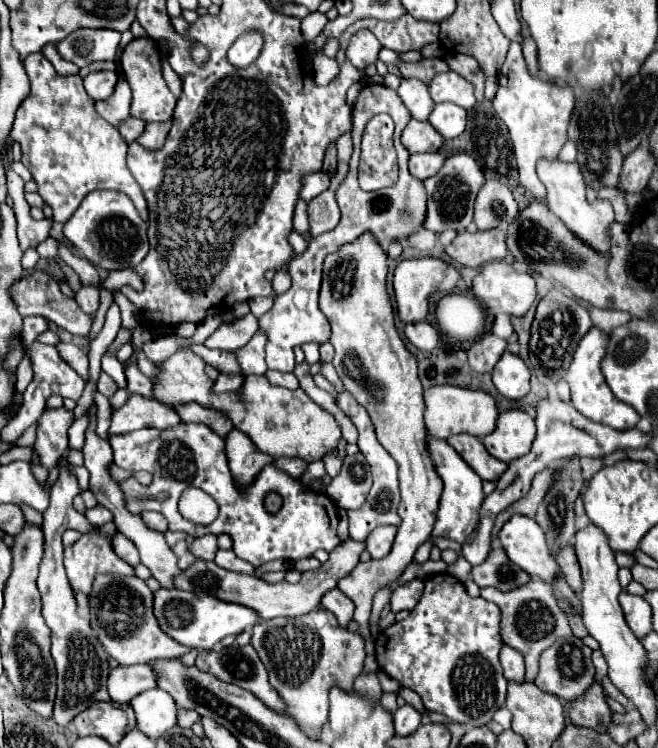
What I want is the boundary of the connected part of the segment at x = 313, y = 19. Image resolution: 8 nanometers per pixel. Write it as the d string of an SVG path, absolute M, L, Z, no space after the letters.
M312 12L308 18L304 18L304 20L302 20L304 40L306 40L306 42L314 40L314 38L322 32L322 28L324 28L326 22L328 22L328 18L326 18L324 14L320 14L320 12Z

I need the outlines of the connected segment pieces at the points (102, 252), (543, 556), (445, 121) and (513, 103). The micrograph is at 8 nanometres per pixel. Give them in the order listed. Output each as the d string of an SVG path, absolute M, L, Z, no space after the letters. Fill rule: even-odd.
M90 192L76 214L64 224L64 236L84 258L106 270L134 268L148 254L146 222L136 212L132 200L120 192Z
M512 516L504 524L504 528L500 530L500 544L506 550L508 558L516 566L520 566L524 572L528 572L530 576L538 576L544 582L554 582L560 576L560 566L554 560L554 556L550 554L548 544L546 544L546 536L544 536L542 528L534 522L534 518L528 518L528 516Z
M436 104L436 108L432 110L428 122L444 136L444 138L456 138L464 132L466 128L466 118L468 112L456 104Z
M518 42L510 44L508 56L502 64L502 70L498 74L498 92L494 98L494 110L500 116L500 120L508 126L512 144L514 144L514 156L518 160L518 180L520 184L530 190L536 200L546 204L544 186L538 180L536 174L536 162L538 160L556 160L560 148L568 140L568 122L574 108L574 94L570 86L562 86L544 78L536 78L528 72L526 60L522 56L522 48Z

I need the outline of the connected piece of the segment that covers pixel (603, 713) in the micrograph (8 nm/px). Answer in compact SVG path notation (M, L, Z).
M594 682L592 688L588 688L588 692L584 692L584 696L580 696L580 700L572 700L566 706L570 710L572 724L586 726L596 732L604 732L610 724L612 712L606 704L604 690L598 682Z

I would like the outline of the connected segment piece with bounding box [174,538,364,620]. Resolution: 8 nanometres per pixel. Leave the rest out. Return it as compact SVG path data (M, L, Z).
M348 538L346 542L342 542L340 546L336 546L330 552L328 562L322 564L318 570L302 572L302 578L300 578L298 584L290 584L290 582L268 584L262 578L230 572L230 570L224 570L224 568L216 566L214 562L206 562L206 560L196 560L190 568L186 568L184 572L180 572L176 576L174 584L180 590L192 590L192 592L198 592L198 594L206 592L206 594L212 594L218 600L248 606L248 608L252 608L264 620L278 618L278 616L300 616L300 614L308 614L314 608L318 608L322 596L326 592L330 592L332 588L336 588L338 580L348 576L354 570L362 550L364 550L364 542L354 542L354 540Z

